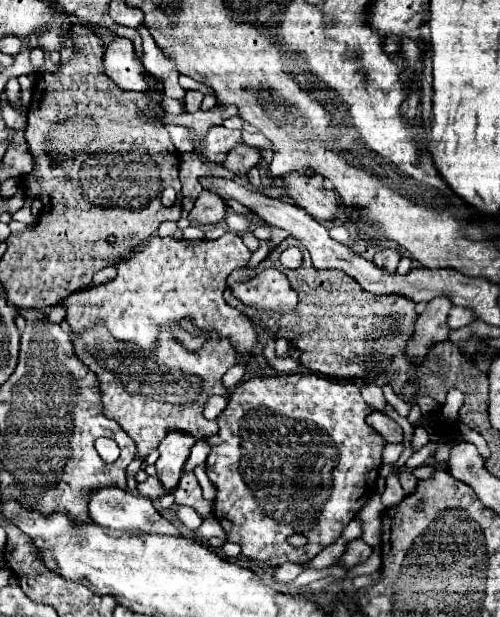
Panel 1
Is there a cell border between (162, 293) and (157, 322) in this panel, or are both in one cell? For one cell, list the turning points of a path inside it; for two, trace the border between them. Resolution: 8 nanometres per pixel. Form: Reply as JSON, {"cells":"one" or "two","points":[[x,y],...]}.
{"cells":"one","points":[[149,307]]}

